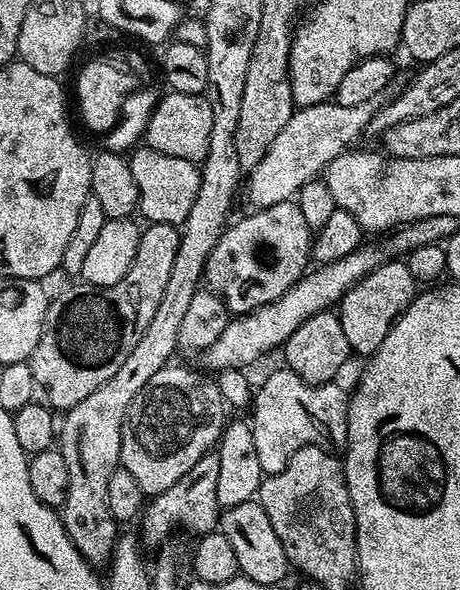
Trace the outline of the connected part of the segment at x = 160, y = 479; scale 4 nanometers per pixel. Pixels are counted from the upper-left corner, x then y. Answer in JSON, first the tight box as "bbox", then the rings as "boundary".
{"bbox":[120,366,226,497],"boundary":[[[169,366],[158,370],[130,402],[122,422],[120,467],[131,473],[145,497],[170,490],[206,453],[217,447],[226,423],[226,403],[217,381],[203,371]]]}

